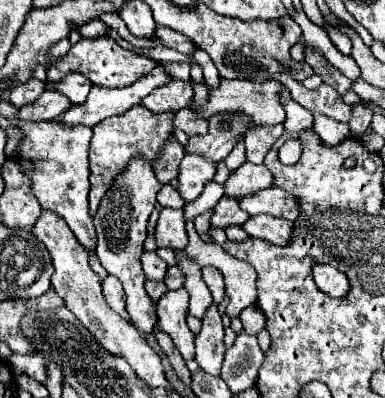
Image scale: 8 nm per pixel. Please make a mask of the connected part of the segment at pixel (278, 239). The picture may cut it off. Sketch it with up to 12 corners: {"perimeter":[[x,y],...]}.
{"perimeter":[[253,215],[241,227],[251,237],[287,245],[293,223]]}

